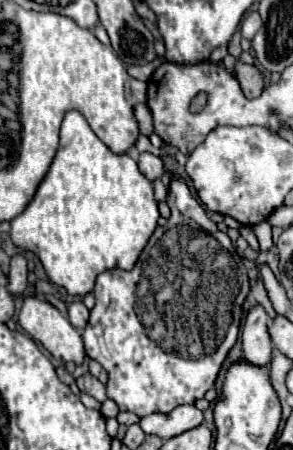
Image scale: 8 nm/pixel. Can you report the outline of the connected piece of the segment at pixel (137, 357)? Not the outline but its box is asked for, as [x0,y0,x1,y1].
[82,174,250,418]

